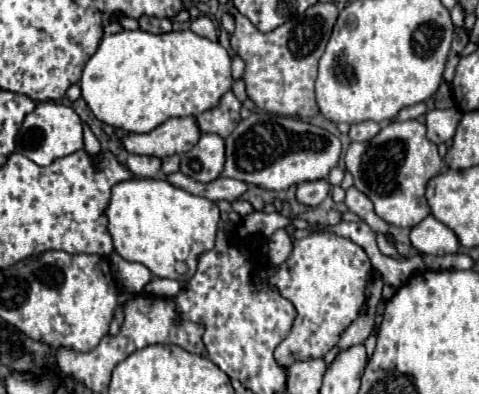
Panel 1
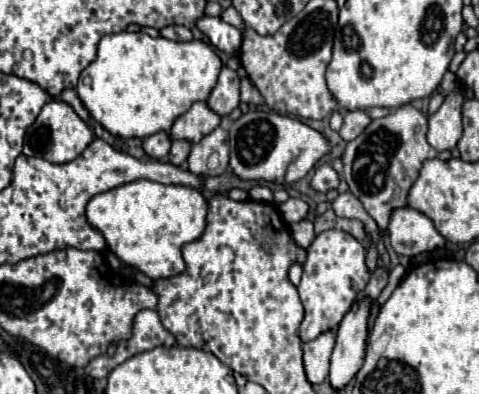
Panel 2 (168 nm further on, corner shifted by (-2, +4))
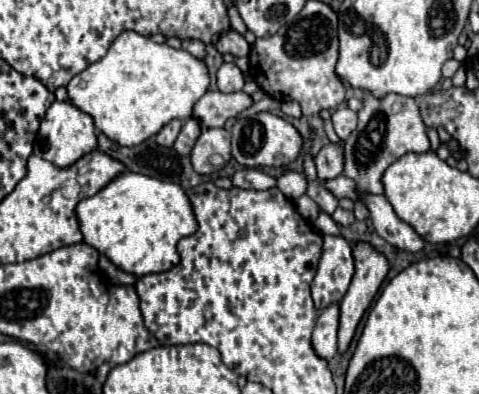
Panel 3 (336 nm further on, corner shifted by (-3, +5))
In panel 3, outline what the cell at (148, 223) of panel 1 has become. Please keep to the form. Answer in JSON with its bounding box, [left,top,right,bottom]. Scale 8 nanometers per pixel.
[75,172,197,278]

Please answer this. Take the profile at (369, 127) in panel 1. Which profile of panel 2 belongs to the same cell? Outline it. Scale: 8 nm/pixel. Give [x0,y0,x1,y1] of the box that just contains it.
[340,111,370,141]

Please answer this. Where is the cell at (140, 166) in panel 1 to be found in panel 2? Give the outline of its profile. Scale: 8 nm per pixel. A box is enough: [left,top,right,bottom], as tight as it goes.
[142,131,172,159]

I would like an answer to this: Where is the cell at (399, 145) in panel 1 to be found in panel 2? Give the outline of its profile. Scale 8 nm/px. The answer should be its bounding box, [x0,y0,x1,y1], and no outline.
[342,105,438,229]

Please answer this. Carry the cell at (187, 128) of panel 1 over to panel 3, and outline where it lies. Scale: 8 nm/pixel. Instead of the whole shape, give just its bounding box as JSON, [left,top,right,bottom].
[193,90,253,128]

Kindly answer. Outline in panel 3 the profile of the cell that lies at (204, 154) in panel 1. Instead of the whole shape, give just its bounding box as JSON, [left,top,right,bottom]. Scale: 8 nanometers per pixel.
[191,128,231,174]

